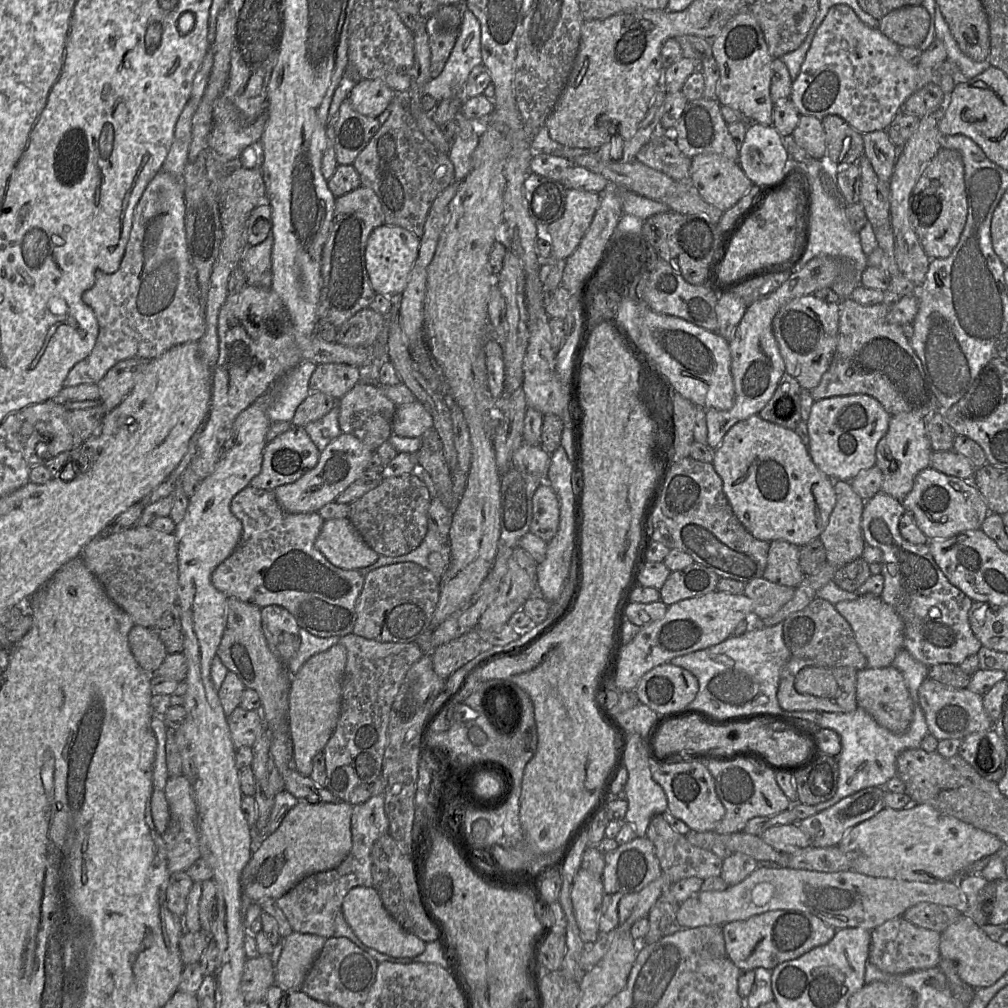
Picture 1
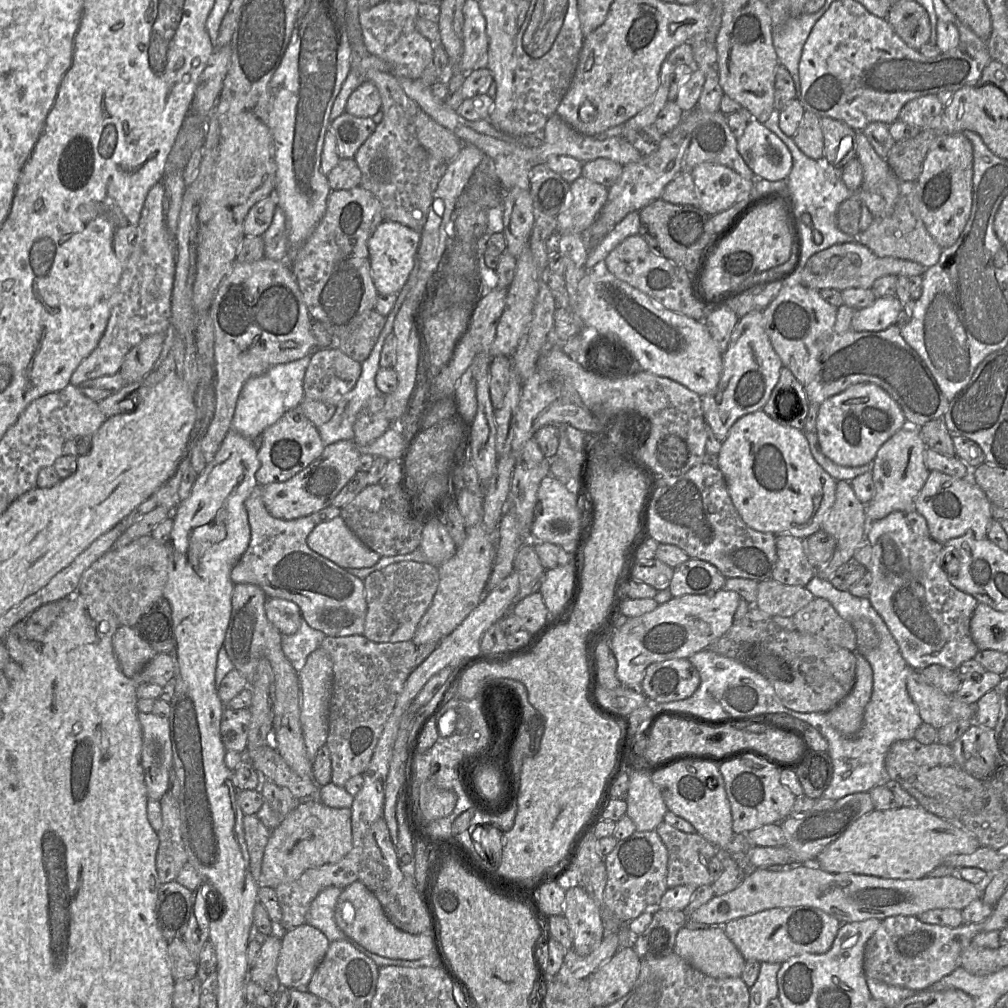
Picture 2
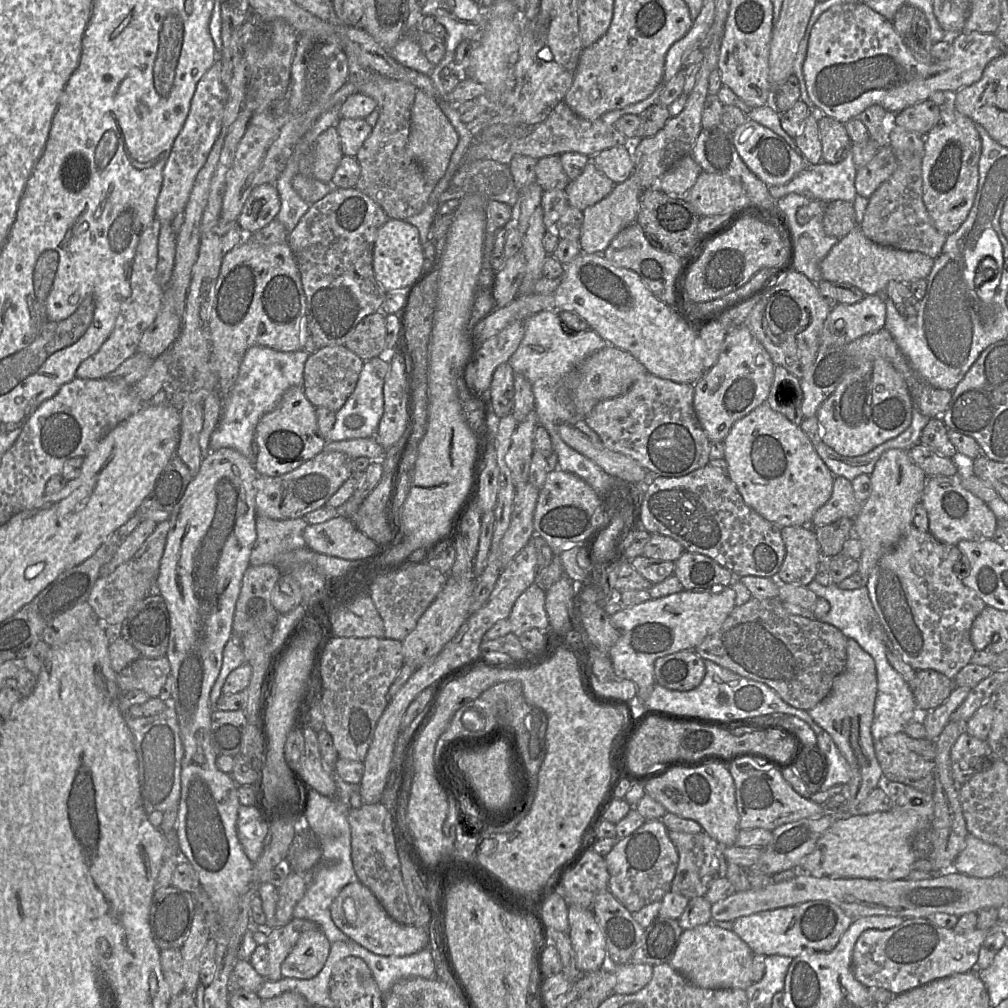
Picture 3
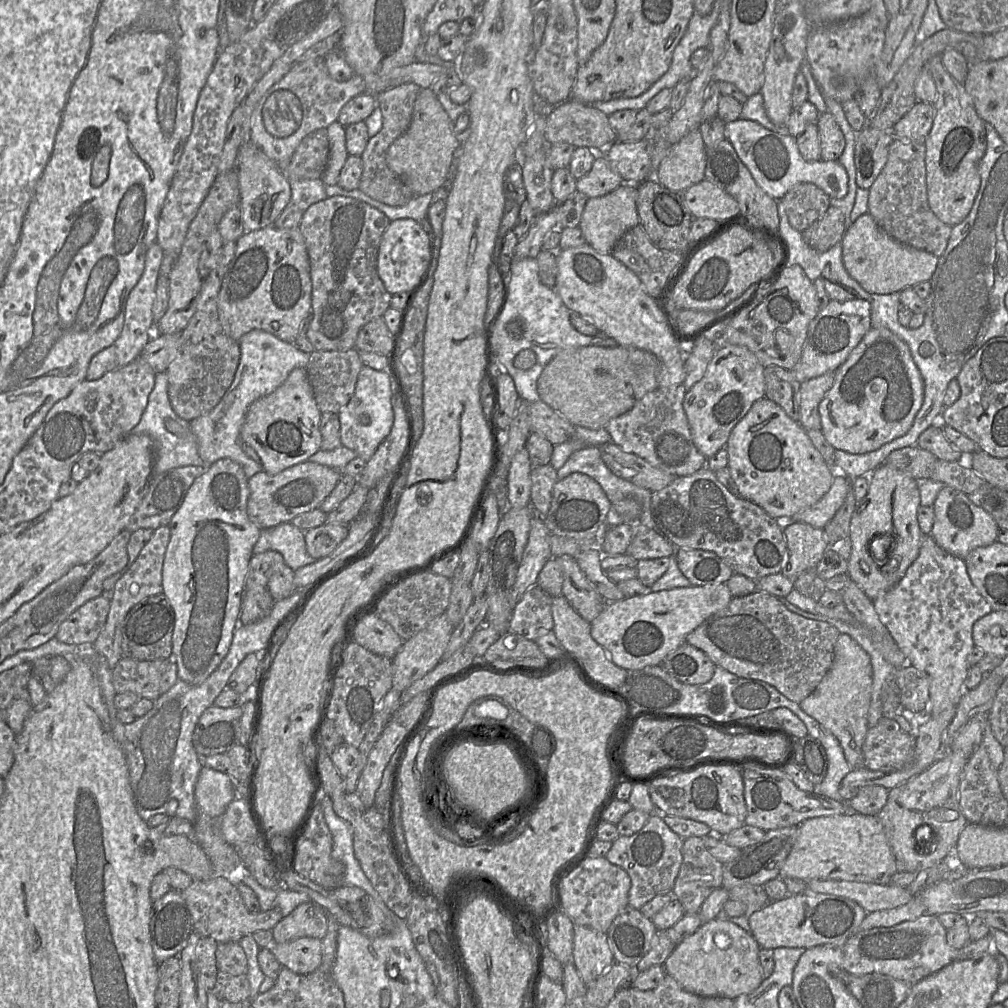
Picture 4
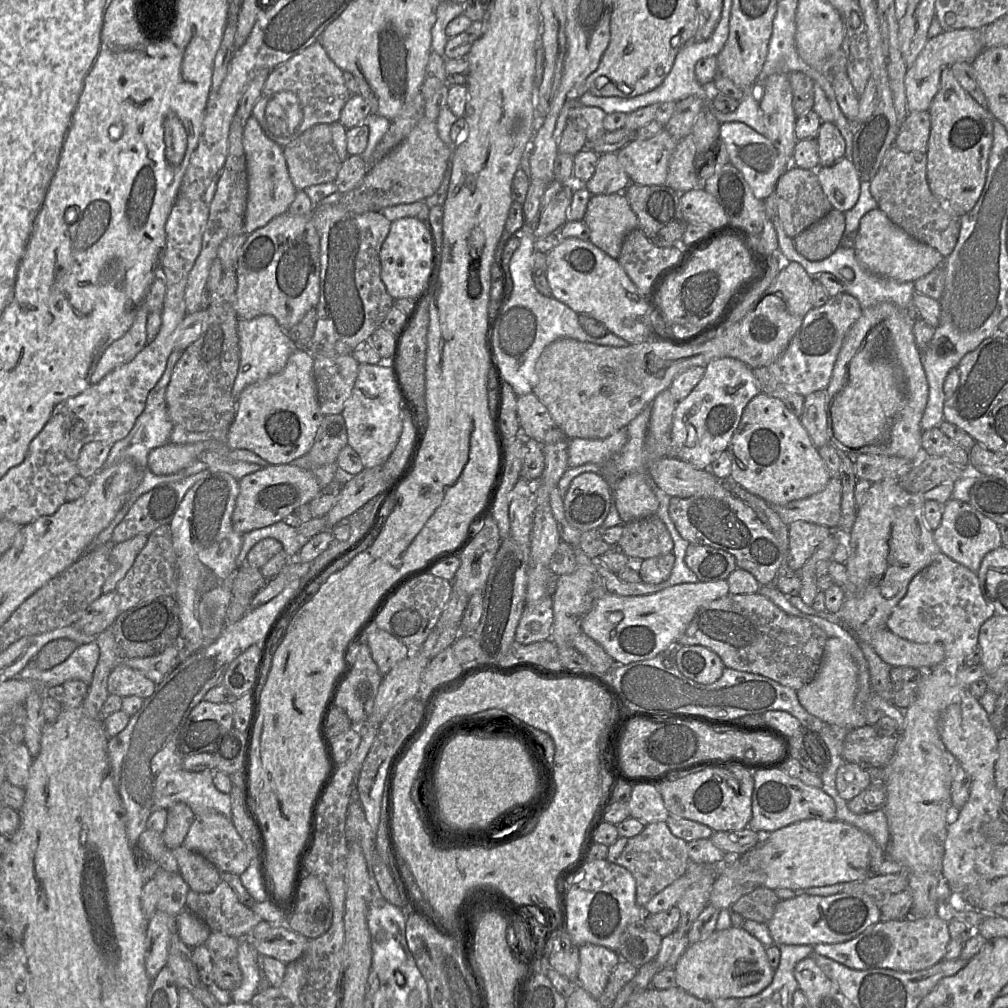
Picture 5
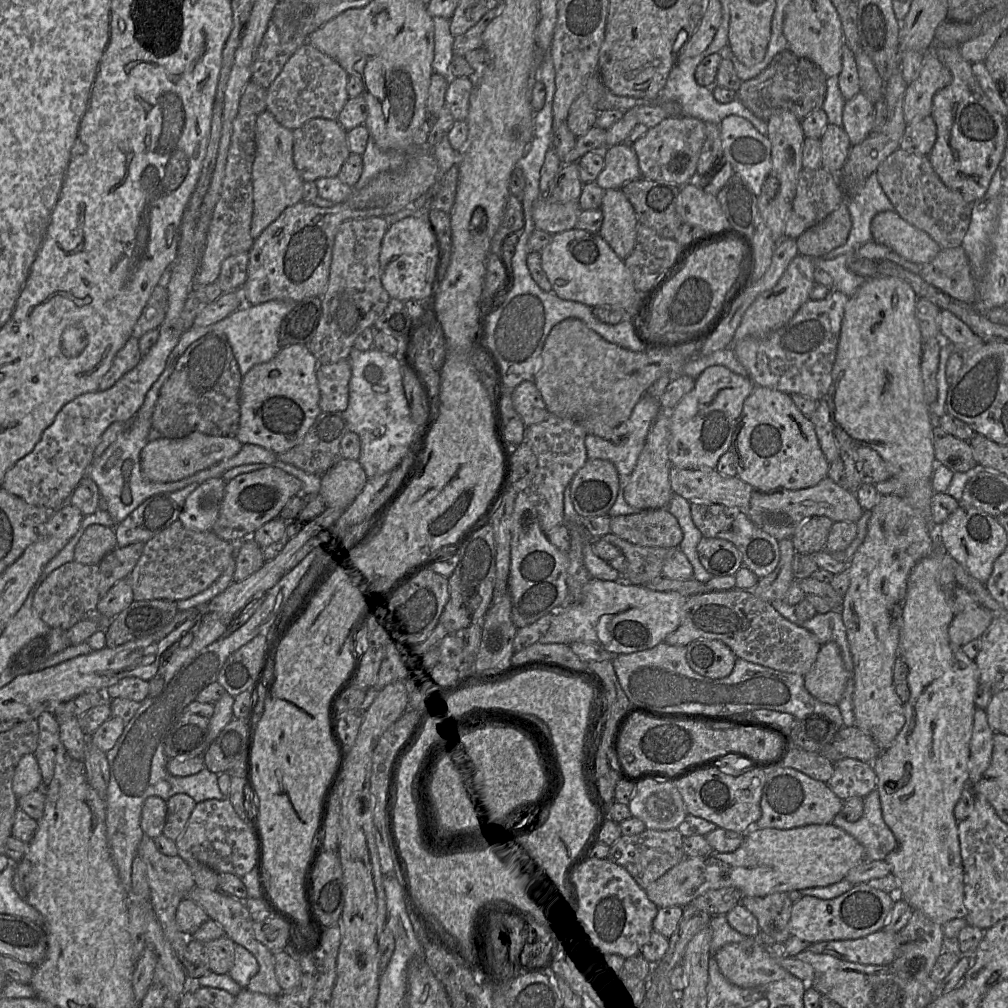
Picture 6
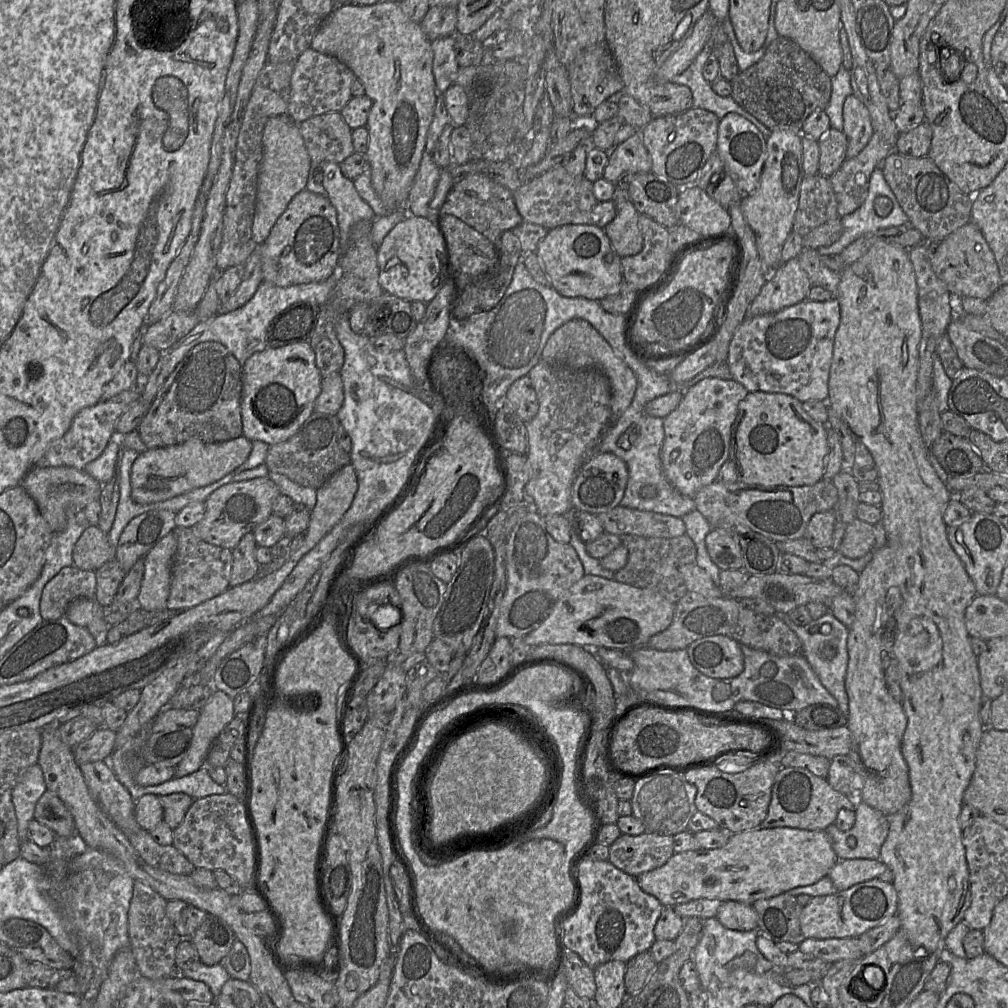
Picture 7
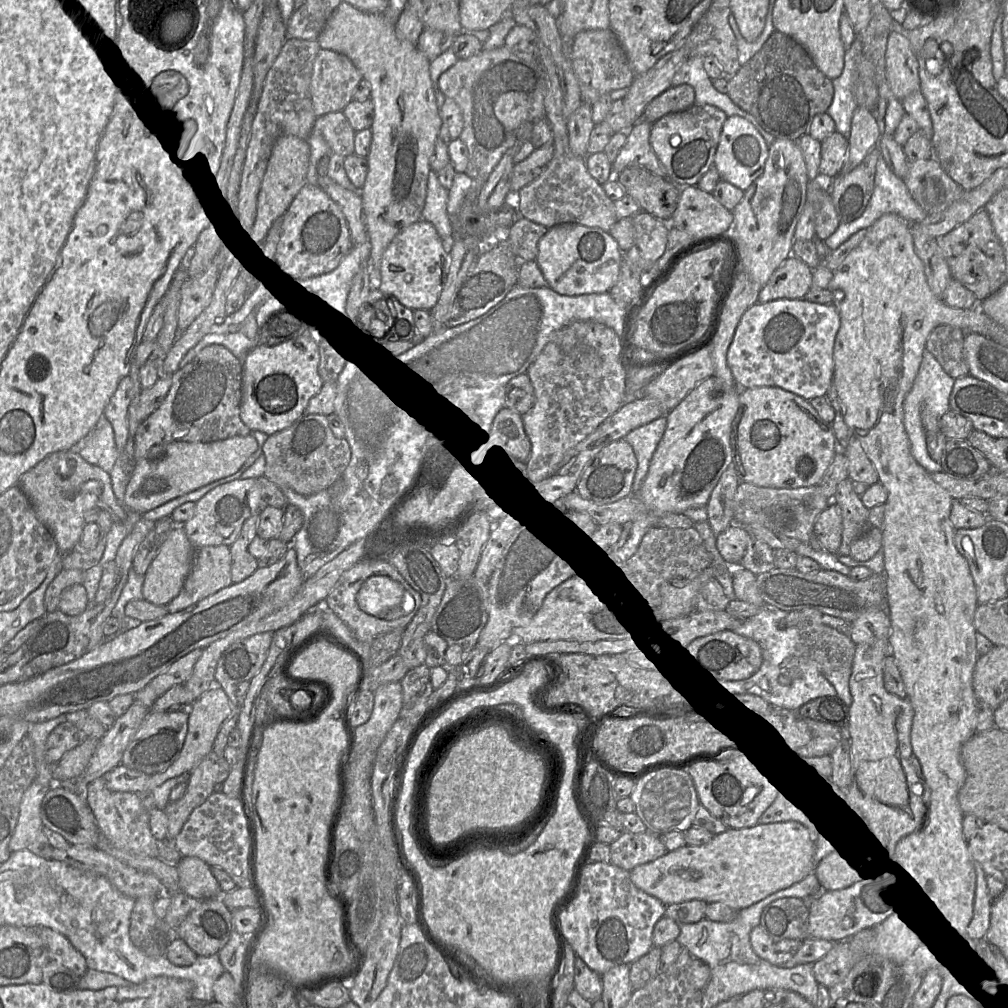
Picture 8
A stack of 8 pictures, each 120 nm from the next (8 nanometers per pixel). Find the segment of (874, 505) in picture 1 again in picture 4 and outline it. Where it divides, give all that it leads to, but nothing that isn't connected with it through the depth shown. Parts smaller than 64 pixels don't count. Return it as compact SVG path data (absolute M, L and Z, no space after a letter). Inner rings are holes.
M924 534L921 541L919 555L907 569L904 577L893 588L874 599L873 605L877 614L879 615L881 622L887 627L899 648L908 658L908 664L911 664L917 669L923 671L929 677L930 702L928 705L927 715L938 715L948 708L956 708L963 693L965 692L964 681L968 675L969 668L971 667L968 664L967 657L975 646L972 635L973 625L978 619L989 614L993 610L989 602L982 596L979 590L972 583L968 574L965 559L947 552L936 543L930 534Z

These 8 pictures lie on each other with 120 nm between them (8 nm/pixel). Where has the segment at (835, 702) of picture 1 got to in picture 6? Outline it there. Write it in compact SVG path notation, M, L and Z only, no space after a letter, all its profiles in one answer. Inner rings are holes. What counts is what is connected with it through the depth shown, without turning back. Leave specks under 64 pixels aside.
M736 588L689 596L682 610L679 627L664 642L687 646L699 639L720 640L737 658L802 676L810 670L822 646L814 634L781 616L772 603L757 598L751 590Z

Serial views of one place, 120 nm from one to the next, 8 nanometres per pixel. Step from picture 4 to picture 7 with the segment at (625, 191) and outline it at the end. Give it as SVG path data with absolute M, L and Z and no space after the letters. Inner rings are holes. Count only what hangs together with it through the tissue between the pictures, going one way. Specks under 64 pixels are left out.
M616 188L612 200L616 214L603 231L615 252L621 257L633 256L643 248L643 236L638 226L639 213L628 195Z

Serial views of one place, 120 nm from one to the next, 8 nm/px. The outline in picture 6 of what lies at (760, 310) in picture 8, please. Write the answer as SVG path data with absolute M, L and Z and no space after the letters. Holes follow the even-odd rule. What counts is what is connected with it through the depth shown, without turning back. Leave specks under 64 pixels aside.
M832 291L823 300L806 301L782 327L764 338L745 337L731 346L755 386L770 388L809 399L825 399L832 382L845 306L850 297Z

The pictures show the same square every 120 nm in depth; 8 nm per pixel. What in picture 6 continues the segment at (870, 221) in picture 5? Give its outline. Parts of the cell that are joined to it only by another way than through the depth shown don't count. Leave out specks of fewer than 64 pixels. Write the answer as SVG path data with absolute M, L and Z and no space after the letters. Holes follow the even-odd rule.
M882 211L871 222L872 240L909 262L924 265L935 258L940 246L924 231L906 222L893 211Z

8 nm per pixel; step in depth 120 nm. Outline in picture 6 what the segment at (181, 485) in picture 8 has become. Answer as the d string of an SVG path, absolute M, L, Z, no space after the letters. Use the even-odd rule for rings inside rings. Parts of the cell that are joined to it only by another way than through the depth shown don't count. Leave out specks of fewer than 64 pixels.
M193 432L184 438L160 438L149 442L140 455L144 477L152 482L169 483L179 481L235 456L243 444L235 437L208 436Z

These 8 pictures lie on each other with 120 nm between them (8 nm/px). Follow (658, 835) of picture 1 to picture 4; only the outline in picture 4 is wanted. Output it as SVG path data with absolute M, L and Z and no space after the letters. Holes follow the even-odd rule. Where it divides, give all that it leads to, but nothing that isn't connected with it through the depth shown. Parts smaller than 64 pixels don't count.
M702 837L683 839L682 863L675 880L672 895L683 906L685 913L698 913L705 899L717 888L722 887L723 866L705 848Z

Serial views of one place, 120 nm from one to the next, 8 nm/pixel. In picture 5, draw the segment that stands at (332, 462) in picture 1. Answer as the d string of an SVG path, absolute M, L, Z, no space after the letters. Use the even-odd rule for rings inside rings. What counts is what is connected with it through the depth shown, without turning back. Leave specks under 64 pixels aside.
M291 464L263 467L240 479L239 486L232 524L241 535L282 521L297 507L308 504L322 489L311 471Z

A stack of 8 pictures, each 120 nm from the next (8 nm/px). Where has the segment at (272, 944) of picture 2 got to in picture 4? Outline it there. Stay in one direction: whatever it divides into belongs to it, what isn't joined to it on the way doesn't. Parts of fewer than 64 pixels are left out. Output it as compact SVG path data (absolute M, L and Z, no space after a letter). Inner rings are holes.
M305 902L283 917L272 929L273 942L285 943L302 937L322 939L328 929L328 914L315 902Z

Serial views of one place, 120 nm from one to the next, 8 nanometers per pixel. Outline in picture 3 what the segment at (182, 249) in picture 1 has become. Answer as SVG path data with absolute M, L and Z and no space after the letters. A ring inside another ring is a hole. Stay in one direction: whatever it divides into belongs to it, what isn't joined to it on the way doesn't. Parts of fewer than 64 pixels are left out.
M155 218L141 235L136 248L130 277L130 296L123 302L108 339L94 355L84 360L78 367L77 378L106 378L138 352L143 334L155 321L163 306L165 289L157 282L159 232L160 221Z

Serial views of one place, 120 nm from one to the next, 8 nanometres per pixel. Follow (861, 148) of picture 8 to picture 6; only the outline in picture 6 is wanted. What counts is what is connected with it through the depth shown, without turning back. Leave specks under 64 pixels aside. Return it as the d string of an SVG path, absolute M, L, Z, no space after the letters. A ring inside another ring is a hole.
M862 92L846 100L842 112L842 128L851 146L861 143L873 130L874 103Z

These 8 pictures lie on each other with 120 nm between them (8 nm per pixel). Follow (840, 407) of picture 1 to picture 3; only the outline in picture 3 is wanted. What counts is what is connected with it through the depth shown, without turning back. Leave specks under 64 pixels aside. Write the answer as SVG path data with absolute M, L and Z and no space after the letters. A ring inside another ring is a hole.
M878 357L864 362L848 374L821 404L816 417L822 430L822 442L842 456L856 457L867 454L904 432L911 424L913 411L913 401L902 375L891 363Z

